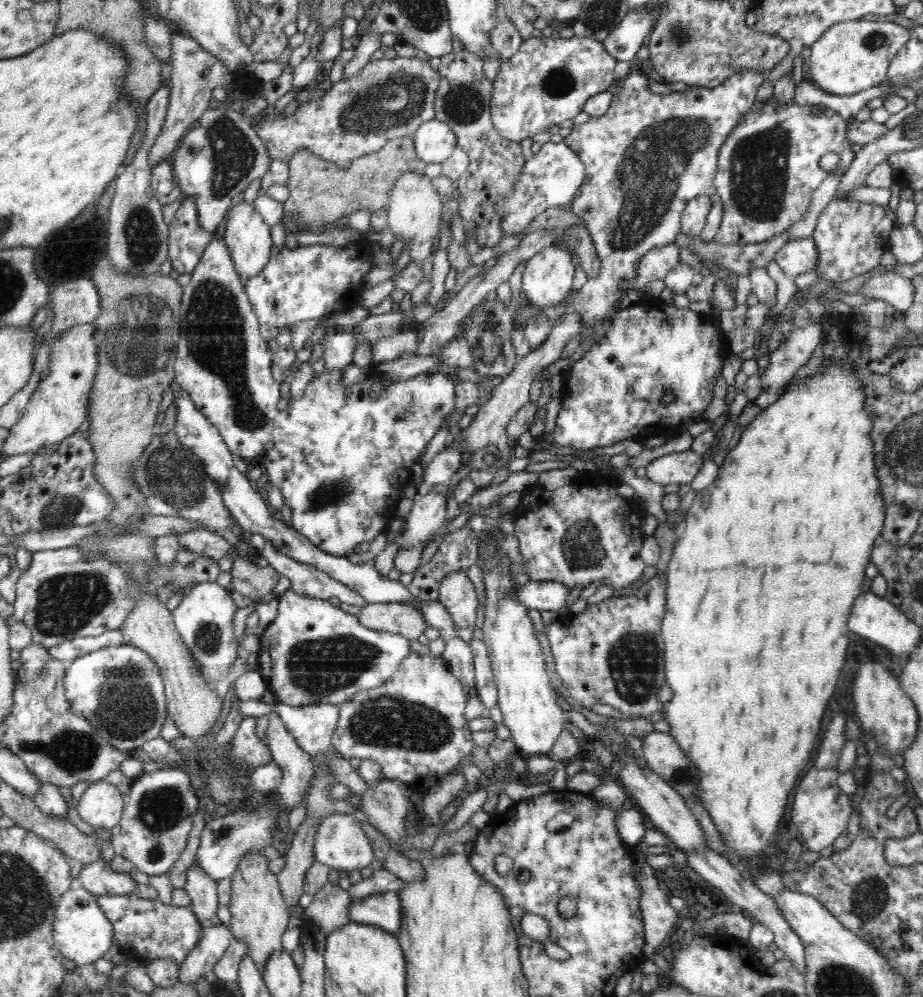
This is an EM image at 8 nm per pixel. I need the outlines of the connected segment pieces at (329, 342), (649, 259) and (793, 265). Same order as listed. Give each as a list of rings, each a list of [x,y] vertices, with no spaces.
[[[354,329],[349,331],[337,330],[325,338],[324,352],[319,366],[328,371],[330,369],[343,369],[352,363],[355,348]]]
[[[676,242],[652,249],[637,265],[637,281],[645,279],[646,285],[654,280],[664,281],[678,264],[681,264],[680,246]]]
[[[812,237],[788,241],[776,254],[780,269],[792,278],[814,271],[818,263],[818,247]]]

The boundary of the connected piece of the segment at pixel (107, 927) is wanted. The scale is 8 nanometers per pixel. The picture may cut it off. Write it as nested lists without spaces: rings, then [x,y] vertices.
[[[79,879],[71,882],[70,890],[64,892],[56,905],[53,931],[55,945],[66,960],[72,960],[76,966],[93,964],[103,957],[112,946],[113,926],[106,913],[99,907],[97,896],[85,890]]]

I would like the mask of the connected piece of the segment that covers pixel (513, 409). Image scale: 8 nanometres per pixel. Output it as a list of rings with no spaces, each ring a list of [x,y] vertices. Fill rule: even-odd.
[[[578,311],[562,315],[555,320],[554,326],[548,335],[548,338],[533,351],[531,350],[526,356],[517,361],[514,370],[507,374],[496,386],[490,394],[490,398],[479,407],[479,412],[474,416],[474,420],[470,426],[462,429],[460,440],[454,441],[451,437],[446,443],[446,447],[454,447],[458,451],[476,452],[478,449],[490,444],[496,445],[500,456],[504,456],[504,460],[509,460],[512,456],[510,452],[509,438],[506,432],[510,420],[514,418],[516,412],[529,402],[530,387],[537,374],[542,373],[543,369],[560,358],[564,345],[581,334],[582,315]]]

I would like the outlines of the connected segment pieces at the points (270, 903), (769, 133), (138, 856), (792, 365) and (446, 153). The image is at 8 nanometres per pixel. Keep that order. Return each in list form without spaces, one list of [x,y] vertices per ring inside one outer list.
[[[262,851],[248,853],[236,867],[230,877],[232,898],[229,904],[231,913],[230,930],[233,938],[244,939],[248,947],[248,957],[254,960],[263,980],[263,968],[268,957],[274,951],[282,950],[281,938],[286,930],[288,921],[295,913],[285,903],[280,891],[277,874],[268,869],[268,859]]]
[[[773,98],[757,103],[747,112],[742,120],[726,138],[724,146],[718,151],[718,172],[714,178],[716,194],[724,207],[724,218],[714,240],[720,244],[745,245],[760,243],[780,232],[786,232],[808,211],[815,190],[831,176],[820,168],[820,160],[827,153],[840,157],[838,167],[833,171],[842,175],[848,171],[850,164],[856,158],[856,145],[846,138],[848,122],[840,114],[826,107],[819,115],[812,113],[816,105],[801,106],[792,101],[790,104],[778,103]]]
[[[172,766],[168,770],[158,769],[152,772],[143,772],[132,781],[129,793],[123,795],[125,805],[121,819],[116,826],[111,828],[113,849],[117,856],[123,856],[126,860],[130,860],[136,869],[149,876],[166,873],[186,848],[188,834],[192,830],[192,820],[194,820],[194,814],[198,812],[200,799],[192,787],[192,780],[187,769],[181,768],[181,766]]]
[[[809,324],[804,328],[793,328],[791,332],[783,339],[781,345],[770,353],[770,362],[768,368],[760,376],[762,383],[764,383],[763,392],[780,393],[785,389],[793,376],[798,372],[798,369],[812,356],[814,349],[820,342],[822,336],[822,324]]]
[[[436,118],[420,124],[413,142],[417,158],[426,164],[441,164],[450,158],[457,148],[457,139],[450,125]]]

